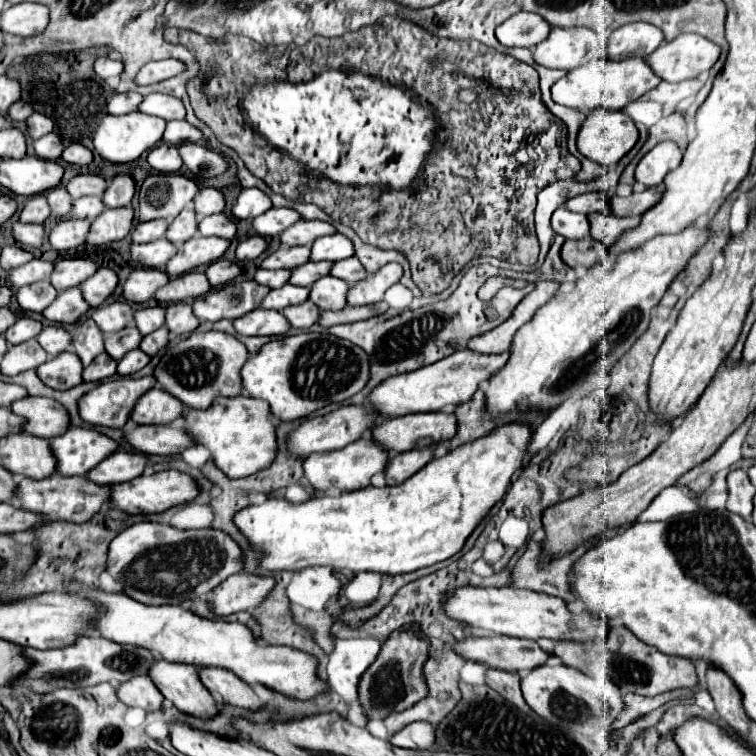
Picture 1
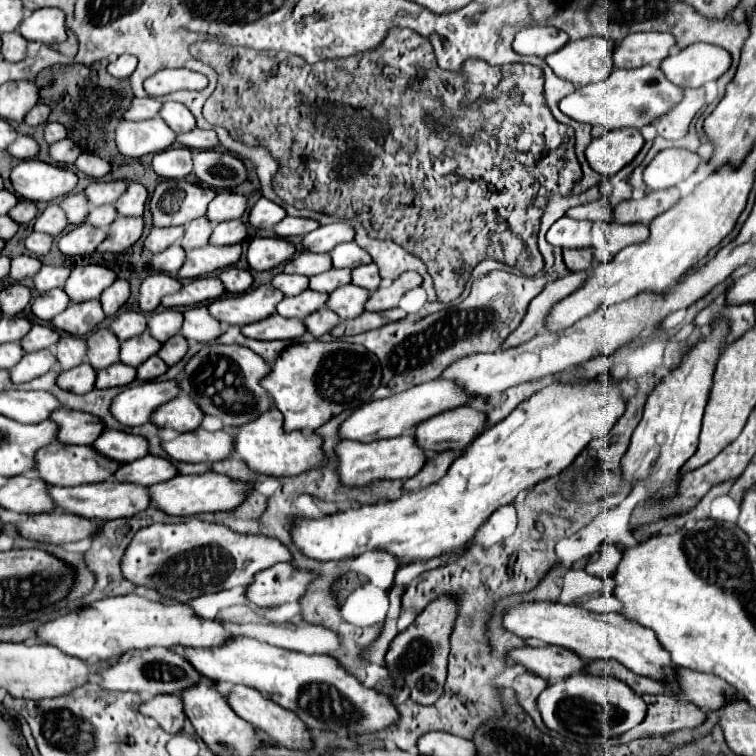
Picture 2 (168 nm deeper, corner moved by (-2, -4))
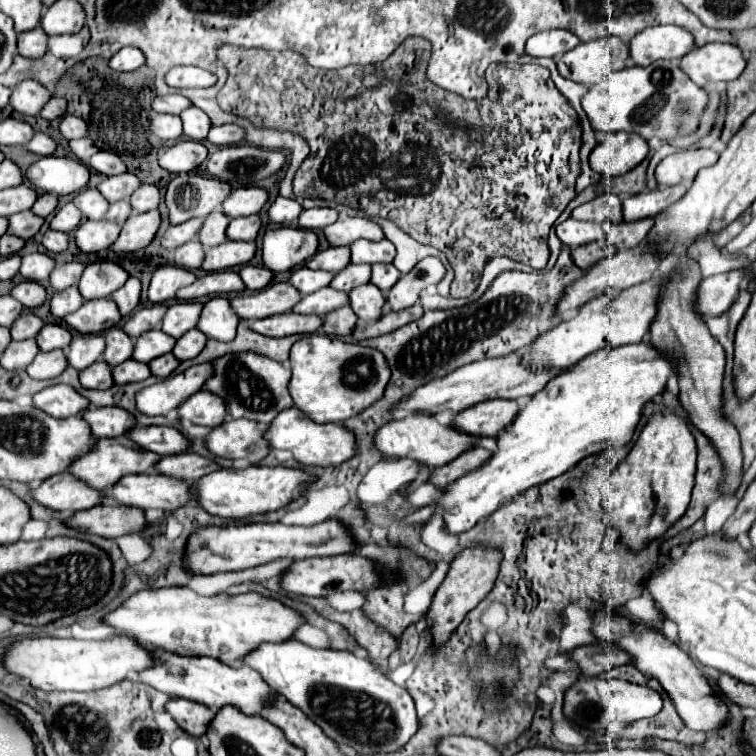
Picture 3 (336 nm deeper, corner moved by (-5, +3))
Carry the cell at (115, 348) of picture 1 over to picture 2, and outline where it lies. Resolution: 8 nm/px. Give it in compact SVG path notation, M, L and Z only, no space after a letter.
M144 331L142 335L132 337L132 339L122 343L120 361L124 365L136 367L136 365L140 365L140 361L146 361L148 357L156 355L160 351L160 345L162 345L160 341L156 341L148 331Z

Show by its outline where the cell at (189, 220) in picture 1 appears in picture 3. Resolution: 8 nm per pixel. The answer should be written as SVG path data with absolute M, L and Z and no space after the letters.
M213 210L205 218L205 222L197 234L197 240L203 244L203 248L213 248L213 246L219 246L221 242L227 240L225 238L227 222L229 222L229 218L225 214L221 214L221 210Z

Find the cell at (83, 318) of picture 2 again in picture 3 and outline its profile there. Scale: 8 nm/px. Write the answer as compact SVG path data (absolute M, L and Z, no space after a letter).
M101 298L101 300L87 300L79 310L67 314L63 320L77 332L95 334L115 326L121 320L121 314L111 298Z

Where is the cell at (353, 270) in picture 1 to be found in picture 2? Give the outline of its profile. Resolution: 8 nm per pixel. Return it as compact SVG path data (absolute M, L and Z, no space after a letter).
M374 263L370 265L362 265L362 267L356 267L352 271L352 283L358 285L358 287L364 287L368 291L376 291L380 287L380 273L376 269Z

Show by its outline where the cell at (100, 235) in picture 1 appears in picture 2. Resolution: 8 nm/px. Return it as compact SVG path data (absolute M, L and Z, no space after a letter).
M118 217L108 233L108 239L98 245L100 253L122 253L130 249L144 231L142 217Z

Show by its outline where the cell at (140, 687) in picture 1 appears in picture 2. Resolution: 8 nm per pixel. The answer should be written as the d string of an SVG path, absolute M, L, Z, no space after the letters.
M158 695L158 697L142 703L140 713L156 719L160 723L160 727L172 735L176 735L184 729L184 721L186 721L184 703L176 695Z

